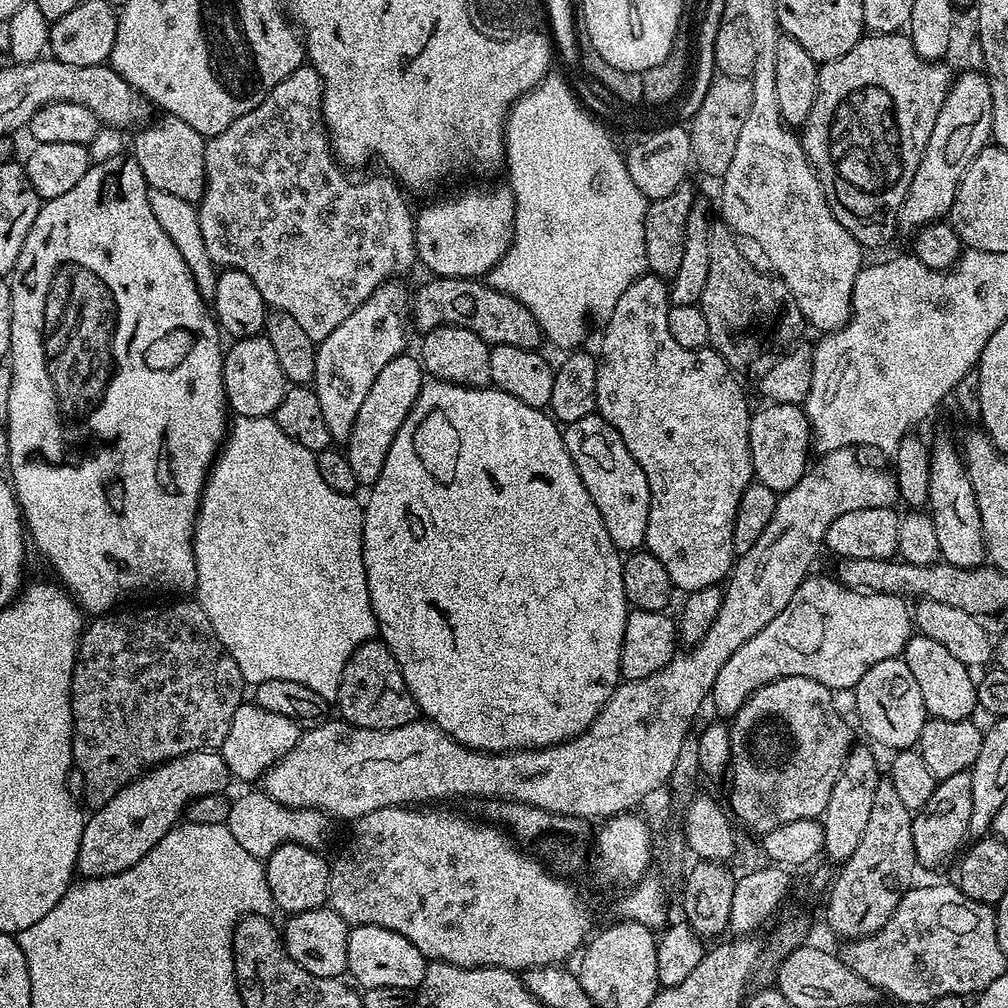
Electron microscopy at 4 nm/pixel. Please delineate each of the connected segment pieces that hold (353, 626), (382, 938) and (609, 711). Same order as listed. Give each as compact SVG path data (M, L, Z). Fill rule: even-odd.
M236 416L231 421L222 451L213 463L200 494L200 512L196 516L196 530L192 534L192 553L196 559L194 596L202 610L206 610L206 618L210 618L210 626L214 626L214 634L218 634L222 646L232 655L234 662L238 662L245 685L255 686L271 680L302 682L302 686L310 686L310 690L322 694L322 698L335 701L342 670L346 670L354 650L377 635L376 615L370 602L364 565L364 504L356 499L355 495L347 496L338 494L338 490L330 490L318 471L316 453L306 450L306 446L298 446L290 434L280 429L275 418Z
M358 924L349 931L346 954L348 972L361 989L370 986L406 986L413 990L419 989L429 966L429 961L418 950L418 946L410 942L410 938L373 924Z
M839 448L823 453L820 461L817 464L815 461L803 478L777 499L774 514L758 542L754 542L750 550L739 553L727 581L728 589L723 589L718 614L700 642L684 650L688 652L681 651L673 656L662 670L641 680L624 680L606 701L592 727L573 740L552 744L549 748L482 752L458 743L427 718L417 718L411 724L394 730L359 728L342 718L329 718L322 726L301 731L299 742L263 777L263 791L284 807L316 808L332 818L341 816L347 822L355 822L379 808L422 806L426 800L444 800L447 796L500 796L496 798L504 802L529 804L581 822L599 821L639 809L639 804L647 796L667 785L683 739L693 731L692 719L709 699L714 678L718 678L718 670L722 670L726 658L730 658L742 642L750 642L758 630L770 626L770 622L786 610L790 598L794 598L794 590L808 579L813 571L812 559L816 551L821 551L830 522L842 514L850 514L850 510L890 508L897 503L900 491L895 475L863 464L856 460L856 455L856 448Z

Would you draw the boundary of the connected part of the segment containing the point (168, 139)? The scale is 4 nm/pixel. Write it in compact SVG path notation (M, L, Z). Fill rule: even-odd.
M167 114L159 118L157 128L144 126L135 133L137 136L132 140L131 155L136 157L138 166L142 166L149 189L161 188L166 190L166 194L175 194L177 198L186 198L186 202L199 205L204 196L204 187L208 185L204 161L205 137L178 118Z

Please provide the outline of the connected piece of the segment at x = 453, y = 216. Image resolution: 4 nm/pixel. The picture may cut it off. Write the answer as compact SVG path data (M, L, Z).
M511 187L496 188L487 192L484 188L472 188L469 192L460 192L457 196L448 196L445 200L436 200L415 213L416 255L419 263L429 268L433 277L467 276L469 278L487 277L488 271L501 260L512 241L514 218L516 217L516 198Z

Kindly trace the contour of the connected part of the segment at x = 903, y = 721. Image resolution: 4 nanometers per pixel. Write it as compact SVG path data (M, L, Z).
M902 658L878 662L862 674L857 682L856 716L864 727L864 732L873 740L873 745L881 744L891 750L908 750L919 745L922 726L930 717L926 710L926 702L922 702L922 690L914 674L910 674L910 666Z

